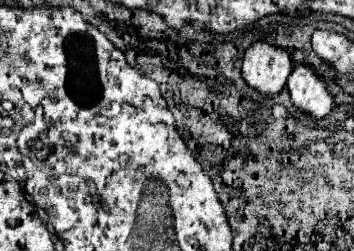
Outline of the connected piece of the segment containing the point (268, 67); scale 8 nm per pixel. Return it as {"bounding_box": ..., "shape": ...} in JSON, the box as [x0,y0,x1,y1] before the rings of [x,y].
{"bounding_box":[241,42,291,96],"shape":[[[265,42],[247,48],[243,56],[241,76],[261,96],[275,96],[283,90],[291,74],[291,54]]]}

